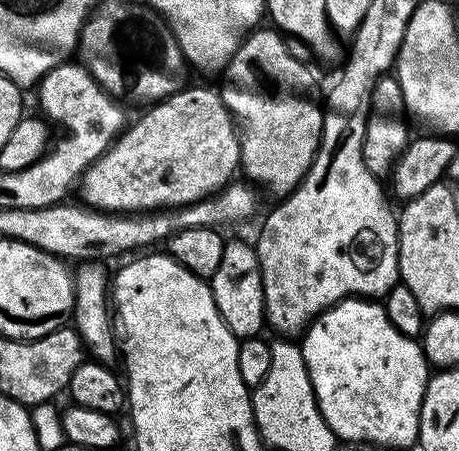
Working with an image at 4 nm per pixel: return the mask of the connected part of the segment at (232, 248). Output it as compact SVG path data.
M226 241L223 260L219 260L219 268L215 268L211 285L215 296L215 308L219 308L219 316L238 340L262 333L261 326L266 325L263 276L257 251L250 243L248 246L245 242Z

